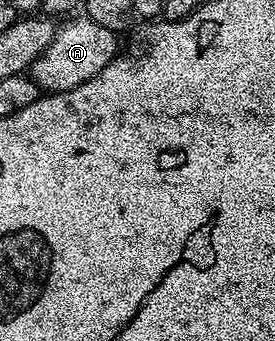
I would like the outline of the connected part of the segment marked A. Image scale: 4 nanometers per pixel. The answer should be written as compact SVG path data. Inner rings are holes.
M85 17L71 18L54 32L54 40L44 49L42 56L36 60L28 72L36 86L46 93L76 89L76 85L84 85L96 73L100 73L119 54L119 36L112 29L104 29L104 25L96 25L96 21Z

